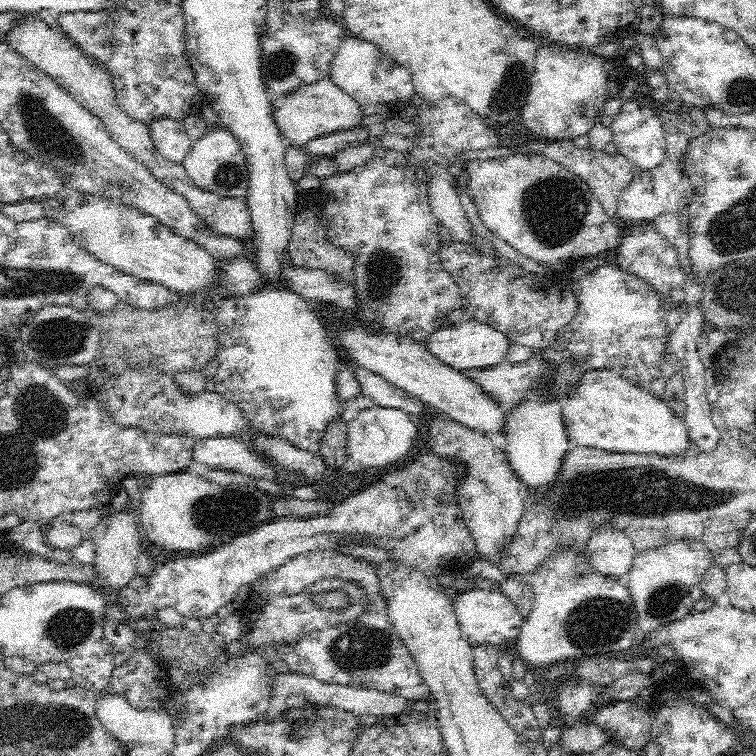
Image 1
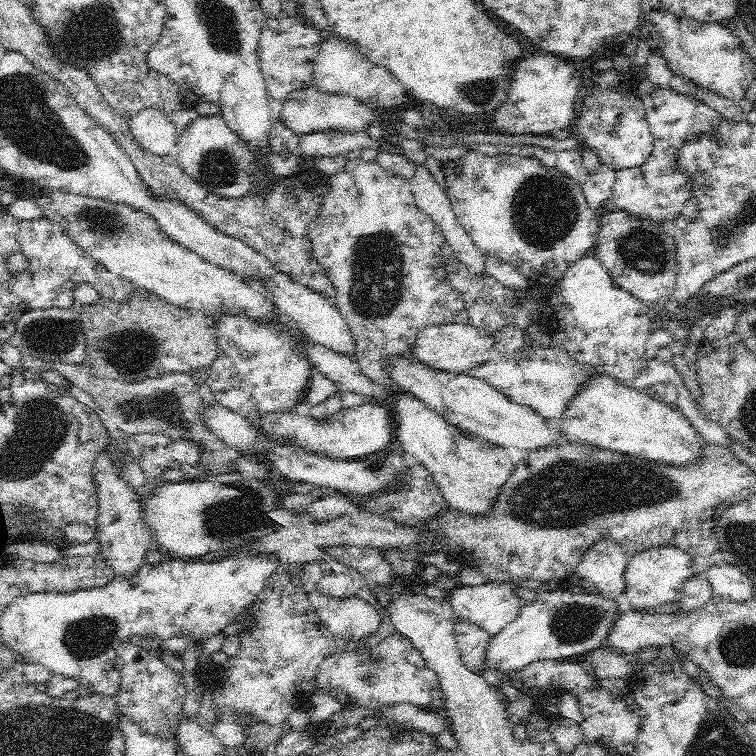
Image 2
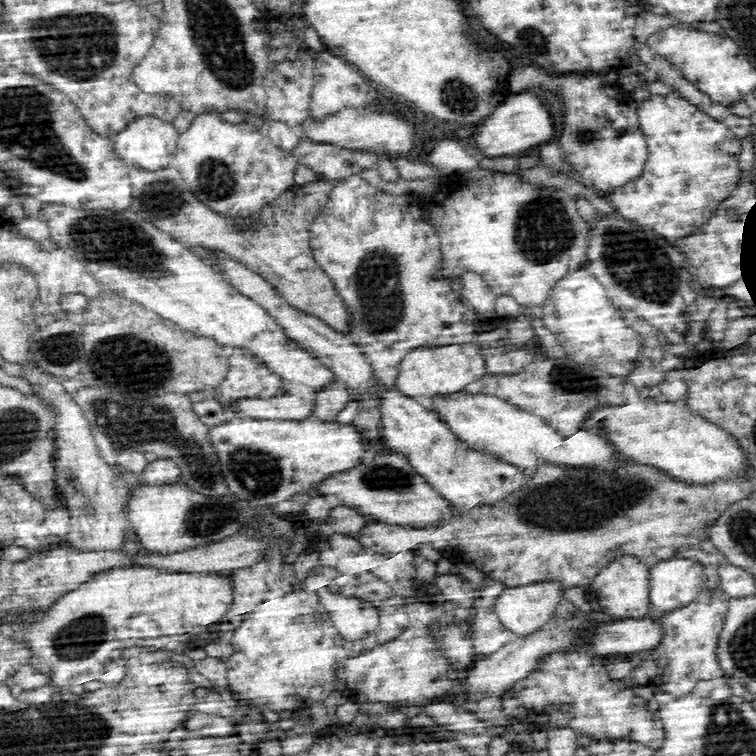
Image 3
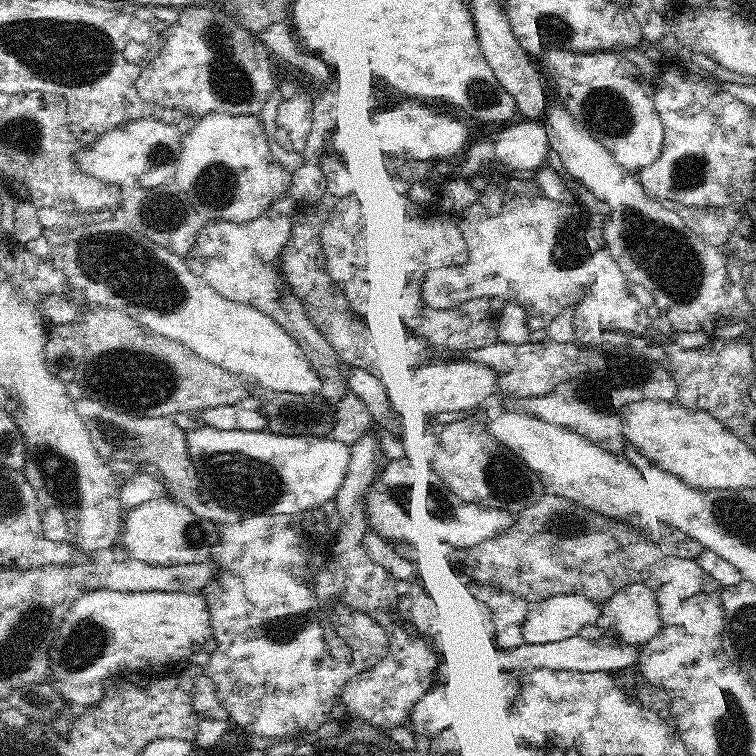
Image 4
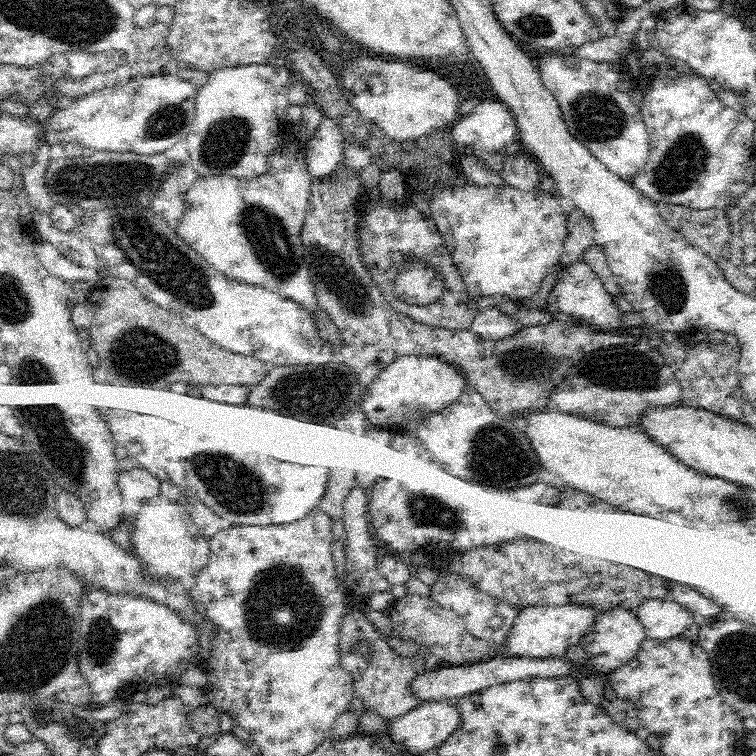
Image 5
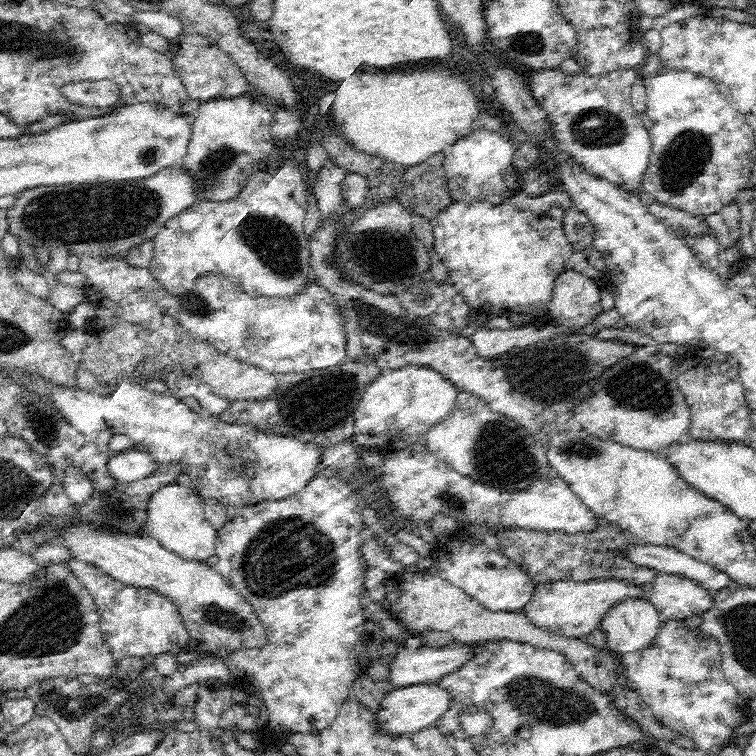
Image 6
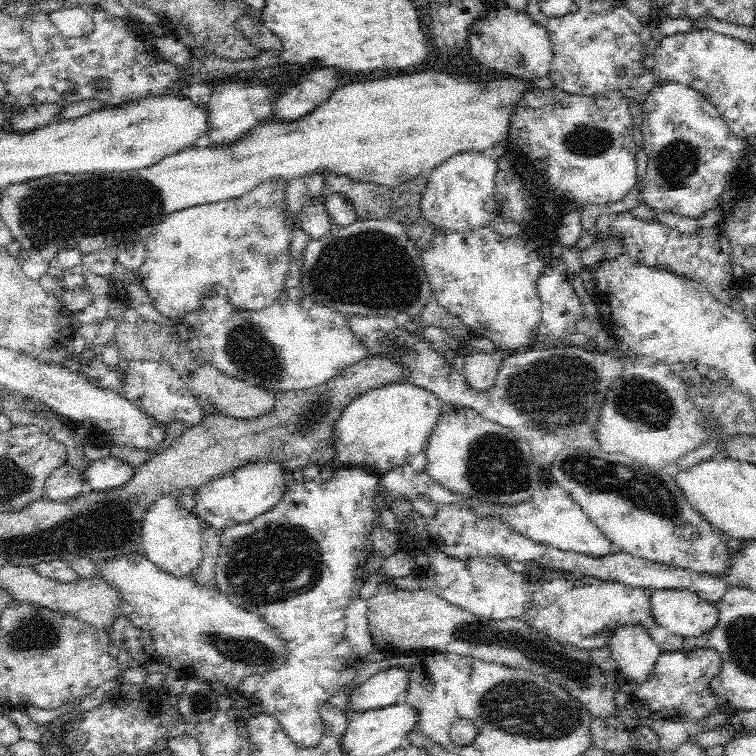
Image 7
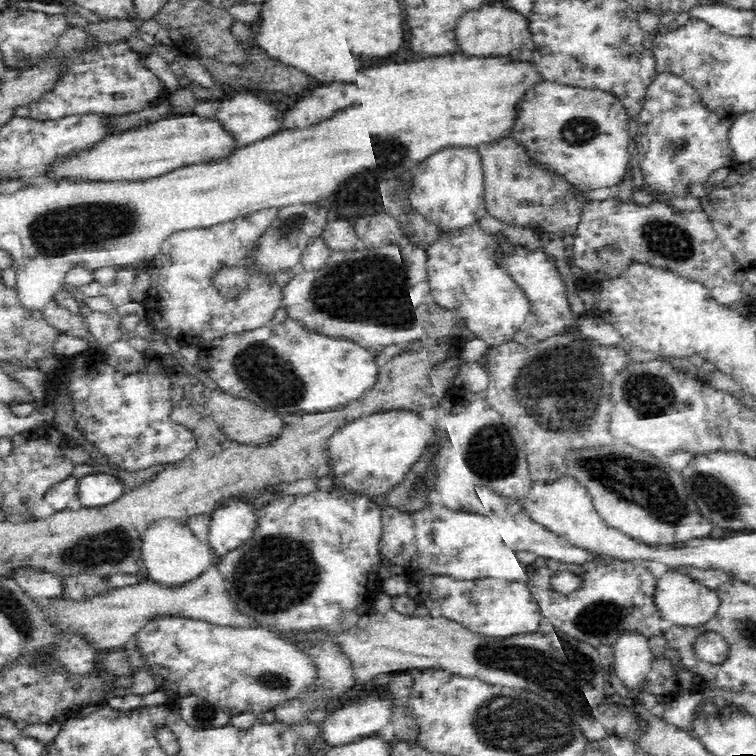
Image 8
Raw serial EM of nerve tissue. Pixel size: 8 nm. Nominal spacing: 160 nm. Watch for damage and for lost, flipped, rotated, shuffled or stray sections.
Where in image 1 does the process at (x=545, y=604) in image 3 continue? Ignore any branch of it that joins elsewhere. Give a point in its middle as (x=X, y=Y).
(x=487, y=618)

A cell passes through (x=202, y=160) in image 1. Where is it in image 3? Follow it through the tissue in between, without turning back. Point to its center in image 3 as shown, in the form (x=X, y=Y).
(x=233, y=169)

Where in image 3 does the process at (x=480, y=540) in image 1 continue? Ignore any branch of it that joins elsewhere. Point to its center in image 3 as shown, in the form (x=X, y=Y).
(x=467, y=481)

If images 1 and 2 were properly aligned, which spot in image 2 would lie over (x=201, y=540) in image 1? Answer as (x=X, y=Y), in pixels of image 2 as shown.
(x=211, y=546)

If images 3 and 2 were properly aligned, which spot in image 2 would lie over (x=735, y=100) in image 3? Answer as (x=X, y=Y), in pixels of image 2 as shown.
(x=735, y=89)

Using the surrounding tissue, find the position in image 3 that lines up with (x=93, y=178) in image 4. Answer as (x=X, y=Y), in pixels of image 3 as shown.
(x=93, y=167)

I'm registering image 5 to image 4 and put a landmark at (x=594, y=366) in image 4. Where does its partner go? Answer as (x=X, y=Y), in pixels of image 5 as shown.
(x=581, y=341)

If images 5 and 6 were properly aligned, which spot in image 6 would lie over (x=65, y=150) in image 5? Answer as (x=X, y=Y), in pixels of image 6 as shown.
(x=54, y=180)

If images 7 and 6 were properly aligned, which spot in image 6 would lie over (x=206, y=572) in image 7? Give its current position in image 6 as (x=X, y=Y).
(x=213, y=563)

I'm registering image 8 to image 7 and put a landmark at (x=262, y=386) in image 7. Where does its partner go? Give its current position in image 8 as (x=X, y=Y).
(x=268, y=401)

